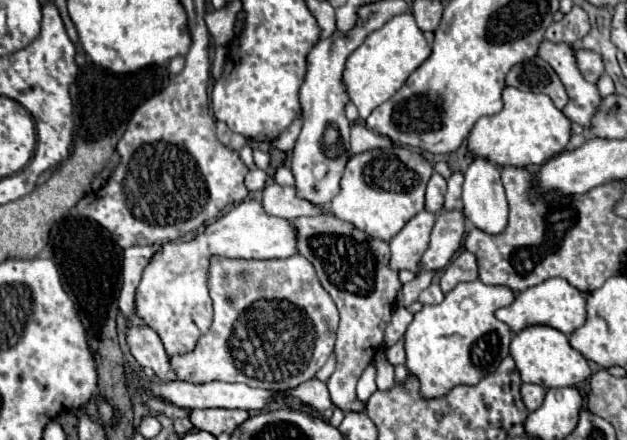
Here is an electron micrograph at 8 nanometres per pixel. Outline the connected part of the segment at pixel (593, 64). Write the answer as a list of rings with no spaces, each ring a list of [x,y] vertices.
[[[577,50],[575,54],[577,58],[577,68],[581,72],[581,76],[587,80],[587,82],[597,82],[599,76],[603,74],[603,62],[601,62],[601,56],[597,52],[591,52],[591,50]]]

